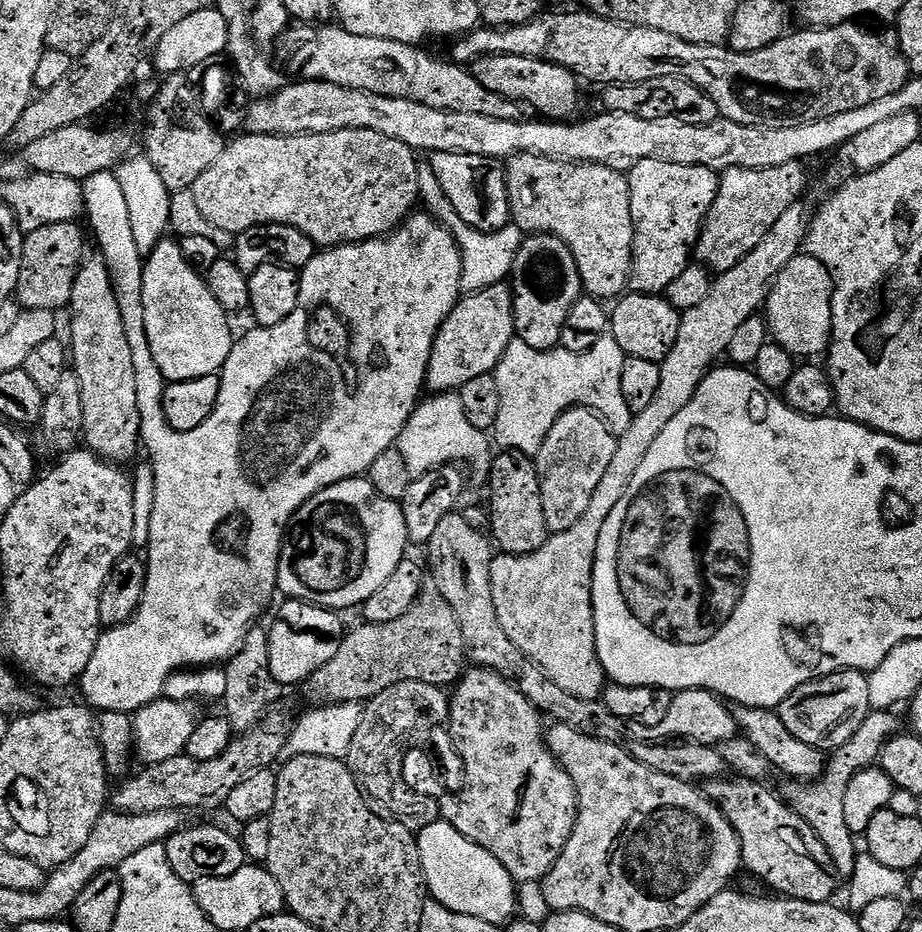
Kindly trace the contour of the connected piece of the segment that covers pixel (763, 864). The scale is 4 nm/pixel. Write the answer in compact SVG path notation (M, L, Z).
M717 778L714 780L707 781L706 784L706 795L708 799L714 801L716 805L722 810L722 814L730 822L730 826L734 826L734 830L738 834L740 839L740 849L742 850L742 858L744 859L743 867L748 868L765 884L768 888L773 888L773 893L779 894L781 897L787 898L789 900L801 900L802 902L810 902L811 904L826 904L833 899L832 895L836 892L836 880L838 881L838 873L836 870L836 863L831 860L830 854L827 852L826 846L818 838L818 834L811 829L809 821L807 819L800 817L798 813L792 808L787 808L770 789L764 788L765 786L759 780L746 780L743 778Z

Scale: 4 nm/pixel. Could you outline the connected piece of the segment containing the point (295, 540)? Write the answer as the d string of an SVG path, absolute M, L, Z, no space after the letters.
M367 478L343 480L334 486L326 486L318 494L314 494L296 512L284 545L280 551L278 566L278 588L285 597L293 600L305 600L308 604L317 604L320 608L345 610L362 606L394 570L406 559L409 551L406 534L406 518L402 514L399 503L382 498L378 490Z

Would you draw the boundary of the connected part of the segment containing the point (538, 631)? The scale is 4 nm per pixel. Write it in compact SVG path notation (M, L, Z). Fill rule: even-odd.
M807 199L794 202L794 206L774 222L770 234L766 234L766 238L762 238L762 242L758 242L734 270L721 272L713 279L704 301L681 315L674 350L670 350L659 363L662 382L658 391L650 406L635 413L630 426L619 433L614 459L601 484L594 490L586 514L582 514L570 530L549 535L548 541L534 550L534 554L500 554L493 559L492 593L502 630L506 630L510 642L514 642L514 646L518 646L518 650L532 659L550 679L558 682L562 690L570 690L570 694L587 700L599 700L604 695L606 677L596 649L592 575L598 538L602 538L606 518L610 518L614 506L618 506L622 494L626 494L626 486L630 486L634 474L638 474L638 466L642 466L642 458L646 458L650 446L658 442L667 424L690 403L690 398L694 398L704 377L719 361L716 359L727 353L738 326L765 307L769 285L786 262L801 255L804 235L813 215L813 205L808 205Z

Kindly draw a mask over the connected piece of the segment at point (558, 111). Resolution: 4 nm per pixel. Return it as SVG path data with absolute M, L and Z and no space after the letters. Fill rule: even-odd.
M482 56L474 65L474 75L494 94L537 108L541 117L557 122L568 122L580 108L580 88L577 77L562 66L544 60L531 60L525 56Z

